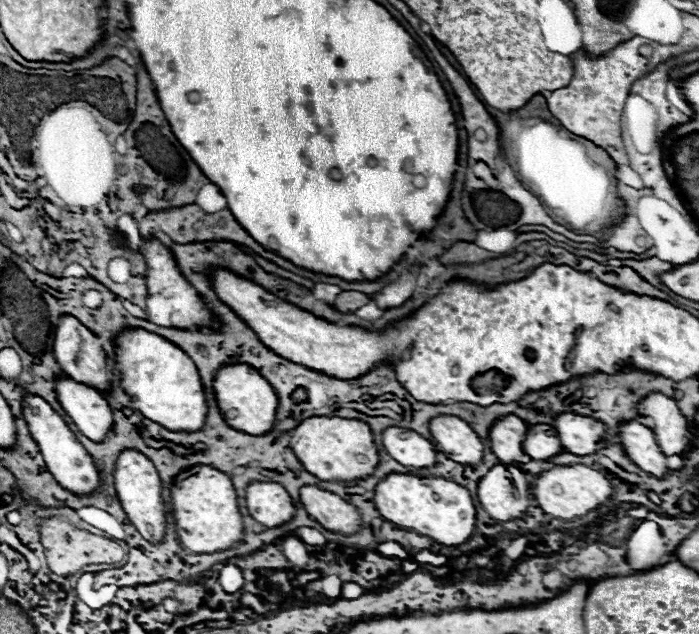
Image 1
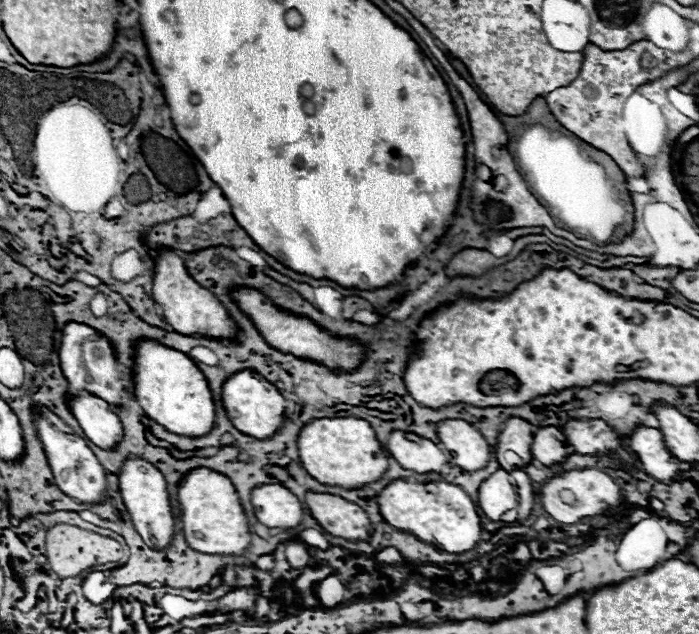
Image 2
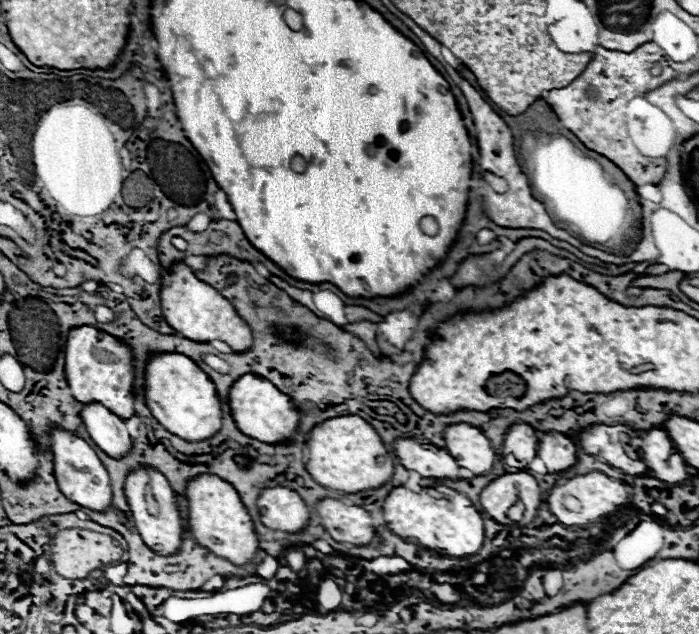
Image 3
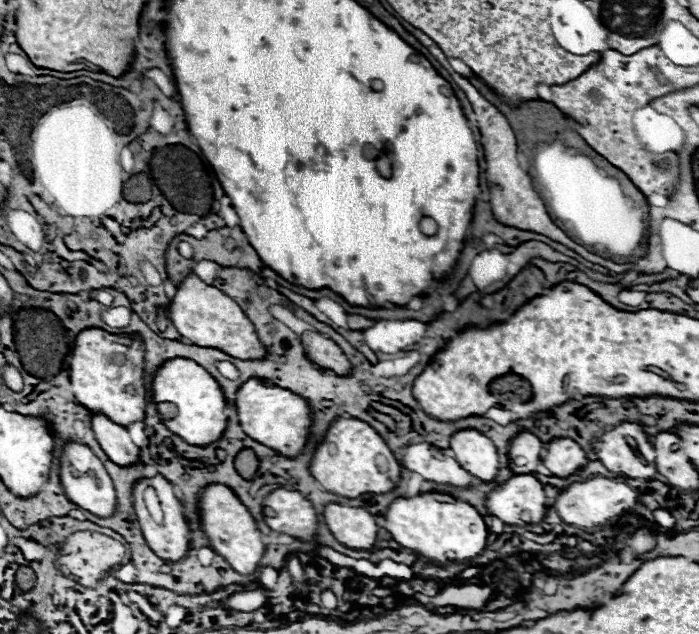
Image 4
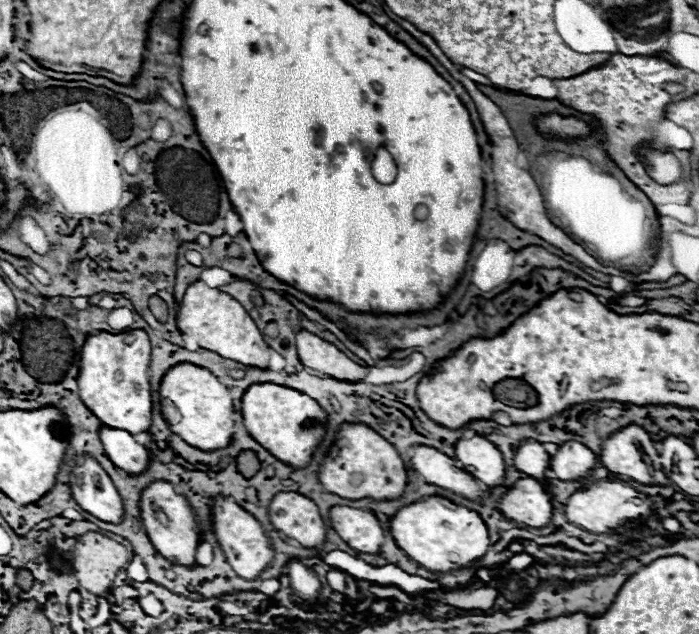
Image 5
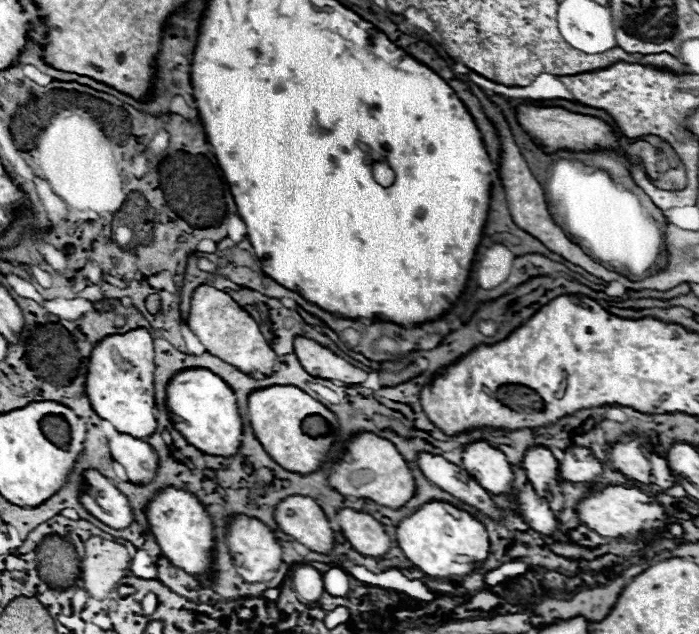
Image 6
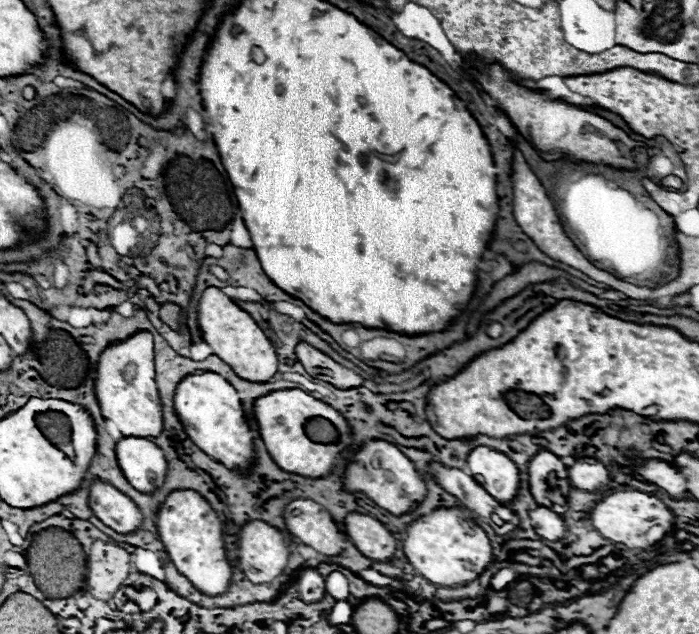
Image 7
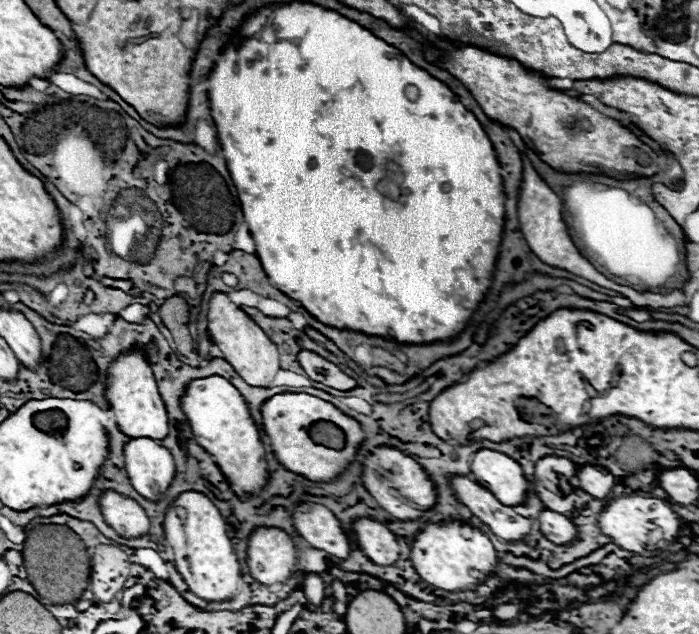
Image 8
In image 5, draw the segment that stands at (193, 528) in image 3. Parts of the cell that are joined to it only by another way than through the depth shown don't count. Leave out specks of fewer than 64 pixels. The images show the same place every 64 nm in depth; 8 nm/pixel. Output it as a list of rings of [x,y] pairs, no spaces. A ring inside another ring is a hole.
[[[218,498],[212,504],[212,512],[214,512],[214,532],[218,536],[218,542],[224,550],[228,564],[234,568],[234,572],[240,578],[256,580],[260,574],[264,574],[264,570],[274,560],[274,546],[266,530],[262,528],[260,522],[256,522],[256,518],[252,518],[252,514],[248,514],[246,510],[240,510],[240,506],[236,506],[228,498]]]

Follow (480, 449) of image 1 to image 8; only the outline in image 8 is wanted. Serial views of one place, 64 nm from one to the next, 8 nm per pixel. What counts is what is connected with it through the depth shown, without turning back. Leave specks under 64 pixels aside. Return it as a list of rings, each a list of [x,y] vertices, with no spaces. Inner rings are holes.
[[[478,450],[472,456],[470,472],[480,486],[490,490],[506,506],[526,504],[530,482],[522,466],[510,456],[494,450]]]

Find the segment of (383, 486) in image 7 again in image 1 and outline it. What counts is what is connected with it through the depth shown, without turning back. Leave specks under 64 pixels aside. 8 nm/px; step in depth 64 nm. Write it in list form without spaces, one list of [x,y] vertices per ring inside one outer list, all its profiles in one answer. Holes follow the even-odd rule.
[[[312,416],[296,426],[292,436],[292,450],[304,468],[324,482],[358,482],[374,474],[380,462],[370,426],[356,418]]]

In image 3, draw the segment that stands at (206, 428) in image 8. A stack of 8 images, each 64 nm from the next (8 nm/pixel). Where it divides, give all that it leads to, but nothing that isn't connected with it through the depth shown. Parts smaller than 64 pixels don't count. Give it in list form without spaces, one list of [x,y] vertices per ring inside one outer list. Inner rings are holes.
[[[158,354],[148,362],[144,396],[146,406],[154,418],[168,432],[188,442],[208,440],[222,428],[222,402],[218,398],[214,382],[192,358],[184,354]]]

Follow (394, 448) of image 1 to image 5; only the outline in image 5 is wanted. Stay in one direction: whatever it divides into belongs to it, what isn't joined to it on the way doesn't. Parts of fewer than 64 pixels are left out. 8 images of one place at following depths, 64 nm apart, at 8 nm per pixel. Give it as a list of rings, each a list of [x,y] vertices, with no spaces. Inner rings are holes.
[[[418,446],[414,448],[412,456],[412,468],[422,474],[422,478],[428,484],[452,490],[468,500],[482,500],[484,496],[484,486],[472,474],[460,470],[454,466],[454,460],[448,458],[446,454],[428,448],[428,446]]]

